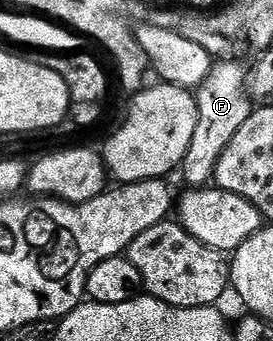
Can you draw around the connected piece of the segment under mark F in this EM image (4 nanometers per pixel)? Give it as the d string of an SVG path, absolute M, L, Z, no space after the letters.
M241 61L214 62L209 76L196 88L197 124L195 137L191 137L191 145L183 157L179 175L189 182L188 186L200 189L214 182L213 174L219 165L219 157L223 157L223 149L231 145L231 137L239 133L243 121L254 111L254 104L247 90L247 67Z

